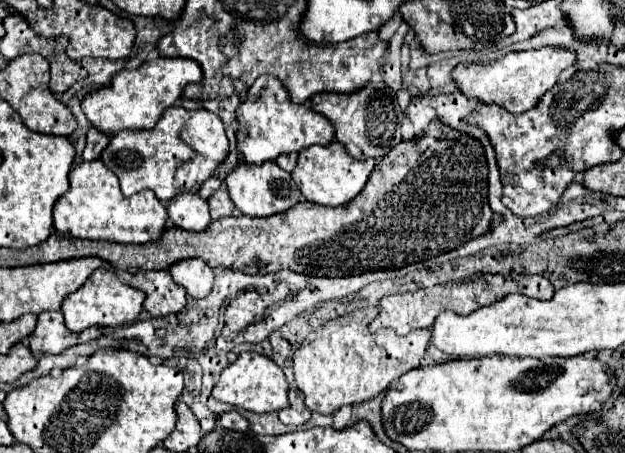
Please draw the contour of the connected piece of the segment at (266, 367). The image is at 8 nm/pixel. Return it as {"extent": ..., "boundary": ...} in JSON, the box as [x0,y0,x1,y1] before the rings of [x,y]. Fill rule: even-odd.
{"extent":[213,352,289,412],"boundary":[[[241,352],[233,364],[229,364],[219,382],[213,388],[213,396],[221,402],[253,410],[253,412],[277,412],[289,404],[289,384],[283,370],[267,356],[257,352]]]}

